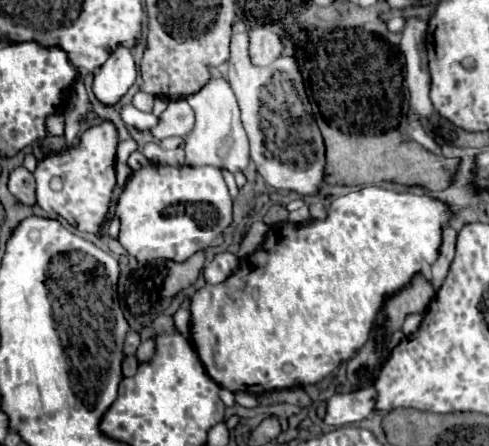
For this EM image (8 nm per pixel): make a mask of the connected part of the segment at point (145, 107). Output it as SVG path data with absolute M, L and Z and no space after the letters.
M140 92L140 94L136 94L136 96L134 96L132 104L134 104L138 110L142 110L142 112L152 112L152 106L154 106L154 96Z

